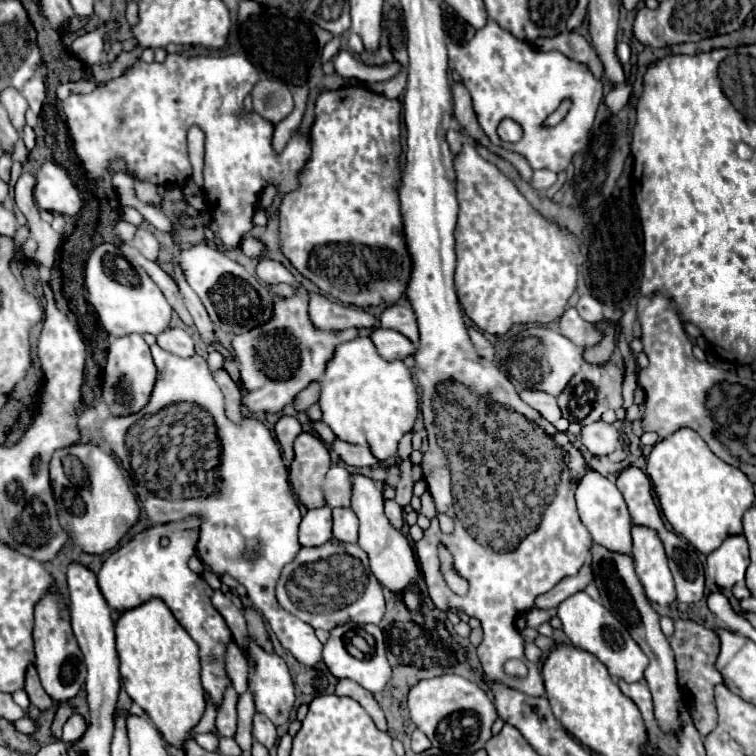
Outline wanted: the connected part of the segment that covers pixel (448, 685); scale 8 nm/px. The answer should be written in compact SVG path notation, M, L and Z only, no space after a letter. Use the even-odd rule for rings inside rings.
M437 676L437 678L429 678L429 680L421 680L419 684L415 684L409 692L409 712L411 712L411 720L415 722L415 726L427 734L427 738L435 744L435 730L437 724L455 714L455 712L475 712L479 728L477 728L477 738L467 738L465 740L465 748L467 752L475 752L479 748L483 748L483 744L491 738L491 726L497 720L497 712L493 702L485 696L485 692L471 680L461 678L461 676Z

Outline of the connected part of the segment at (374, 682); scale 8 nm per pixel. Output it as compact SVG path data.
M347 624L331 630L331 636L323 648L323 660L329 668L329 672L339 680L341 678L355 680L357 684L361 684L363 688L367 688L373 694L381 692L387 686L387 682L391 680L391 664L387 660L383 634L375 632L375 640L377 640L375 654L371 658L357 660L345 648L343 636L347 630L349 630Z

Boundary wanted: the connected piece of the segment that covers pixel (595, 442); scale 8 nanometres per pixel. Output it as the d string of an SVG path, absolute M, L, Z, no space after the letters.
M603 420L583 426L579 438L581 444L595 456L607 456L619 446L619 430Z

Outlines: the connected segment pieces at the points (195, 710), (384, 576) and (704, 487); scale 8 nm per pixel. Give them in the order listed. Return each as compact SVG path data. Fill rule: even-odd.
M151 598L131 610L125 610L117 618L115 634L121 660L119 670L127 694L149 714L163 738L179 748L205 712L199 646L161 598Z
M355 474L353 476L351 508L359 518L359 546L367 552L371 572L375 574L379 584L389 588L399 602L403 602L403 594L407 590L415 592L419 596L419 600L423 602L423 592L421 592L421 586L419 586L419 582L421 582L419 564L415 560L415 554L413 554L409 540L399 530L395 530L389 524L387 516L383 514L383 492L381 492L379 484L361 476L361 474Z
M679 428L659 440L647 458L647 474L673 532L685 536L701 554L711 554L727 536L743 532L741 518L755 500L753 484L739 468L717 458L695 430Z

